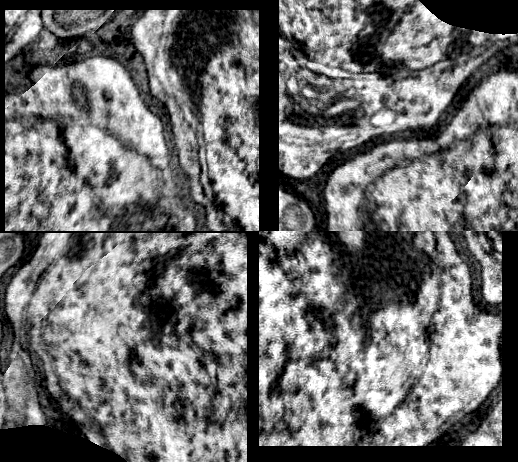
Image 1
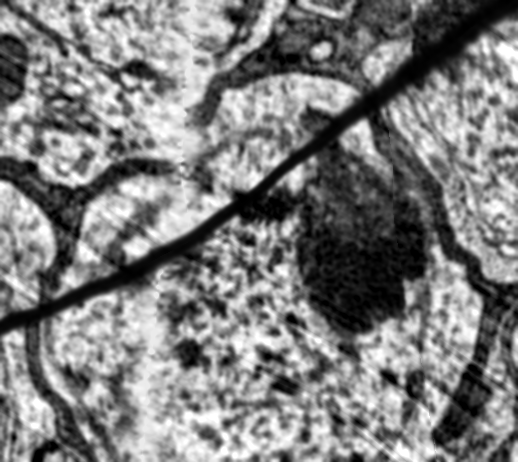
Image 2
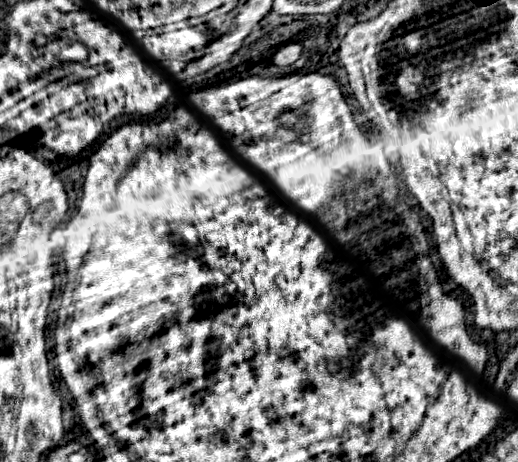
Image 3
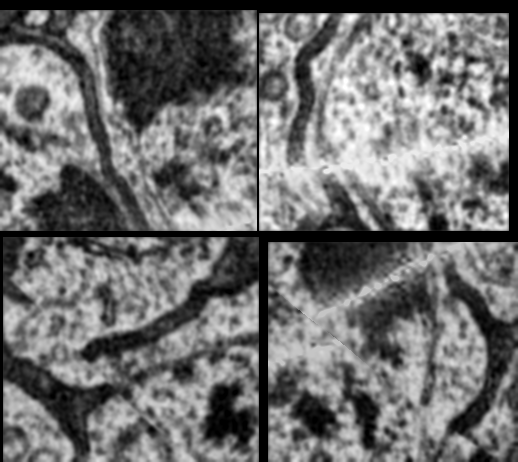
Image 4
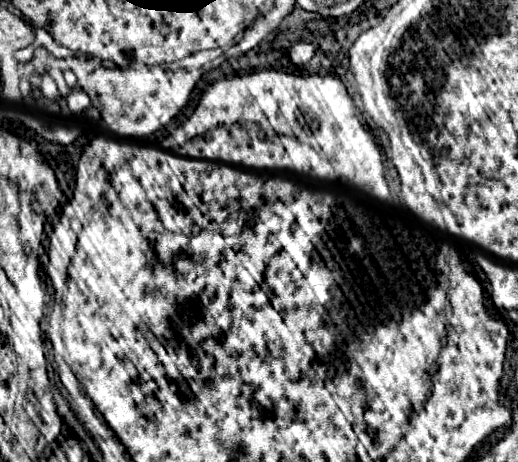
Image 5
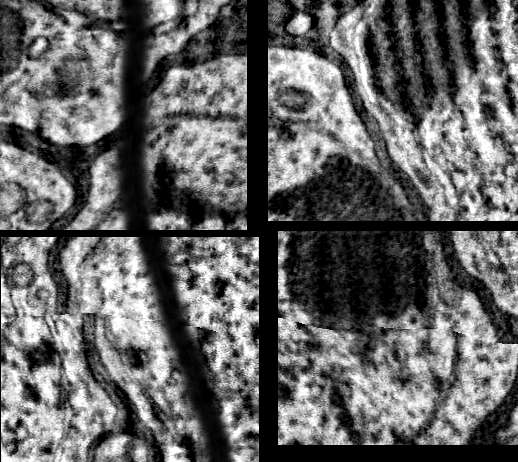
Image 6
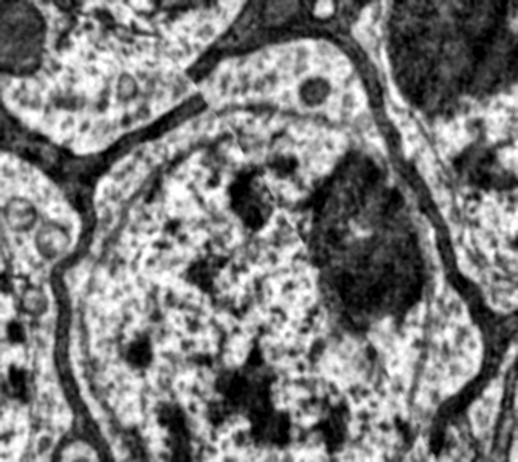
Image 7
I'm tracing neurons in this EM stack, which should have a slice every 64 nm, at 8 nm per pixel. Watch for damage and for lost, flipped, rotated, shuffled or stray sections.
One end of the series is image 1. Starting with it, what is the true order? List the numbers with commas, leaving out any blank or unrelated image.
1, 5, 3, 2, 6, 4, 7

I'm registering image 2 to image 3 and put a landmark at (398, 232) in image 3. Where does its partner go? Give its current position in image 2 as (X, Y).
(401, 192)

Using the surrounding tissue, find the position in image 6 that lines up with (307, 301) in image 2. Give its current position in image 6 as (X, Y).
(292, 295)

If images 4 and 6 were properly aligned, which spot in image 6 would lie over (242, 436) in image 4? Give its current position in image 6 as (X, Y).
(188, 214)

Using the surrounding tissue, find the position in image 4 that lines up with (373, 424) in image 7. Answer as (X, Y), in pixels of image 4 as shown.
(402, 431)

